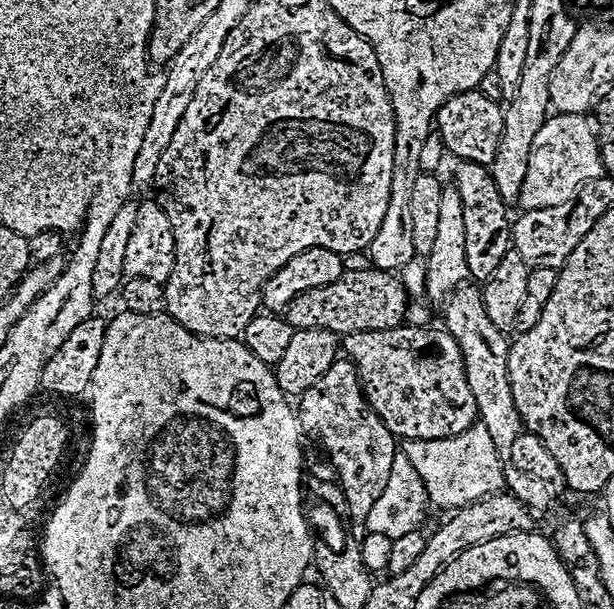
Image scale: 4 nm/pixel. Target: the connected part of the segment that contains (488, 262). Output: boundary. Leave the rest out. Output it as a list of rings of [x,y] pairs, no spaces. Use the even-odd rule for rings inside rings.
[[[460,162],[455,173],[453,186],[462,198],[464,253],[467,258],[468,276],[479,283],[484,283],[495,273],[495,269],[510,250],[512,228],[506,203],[499,196],[492,172],[483,165]]]

